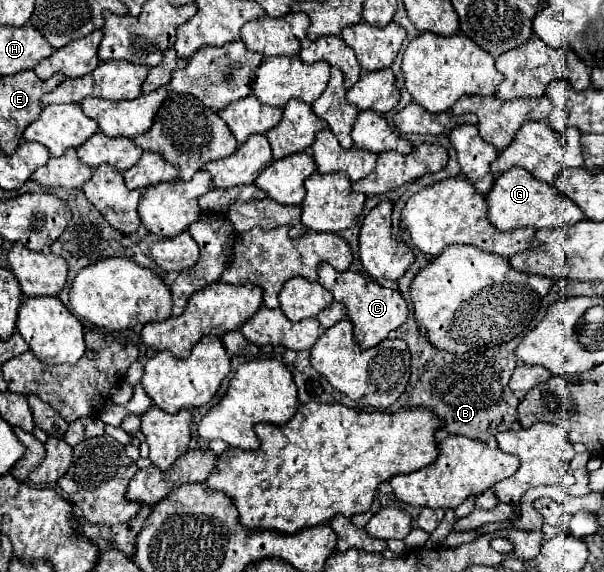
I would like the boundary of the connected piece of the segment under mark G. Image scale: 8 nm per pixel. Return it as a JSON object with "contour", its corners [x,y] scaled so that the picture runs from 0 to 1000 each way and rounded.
{"contour":[[[844,294],[841,301],[828,304],[805,343],[808,350],[808,381],[815,395],[825,402],[854,402],[864,395],[884,399],[934,399],[967,385],[967,371],[937,343],[924,339],[911,322],[887,315],[868,294]]]}

